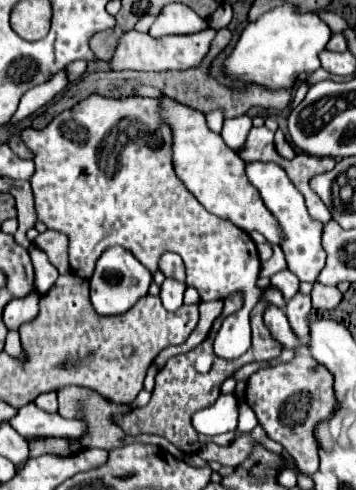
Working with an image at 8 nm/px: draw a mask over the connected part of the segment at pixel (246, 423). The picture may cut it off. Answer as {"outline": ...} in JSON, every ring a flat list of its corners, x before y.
{"outline":[[240,404,240,422,238,422,238,434,250,432,258,424,254,412,250,410,248,404]]}

